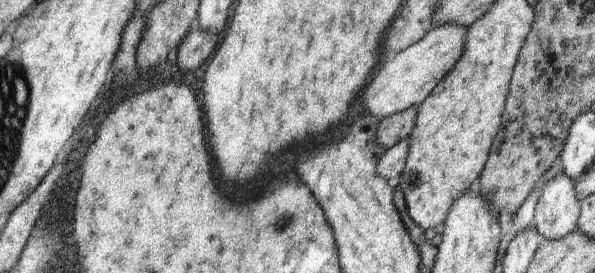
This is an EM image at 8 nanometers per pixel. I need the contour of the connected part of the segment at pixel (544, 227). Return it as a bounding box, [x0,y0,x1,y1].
[532,174,579,240]

